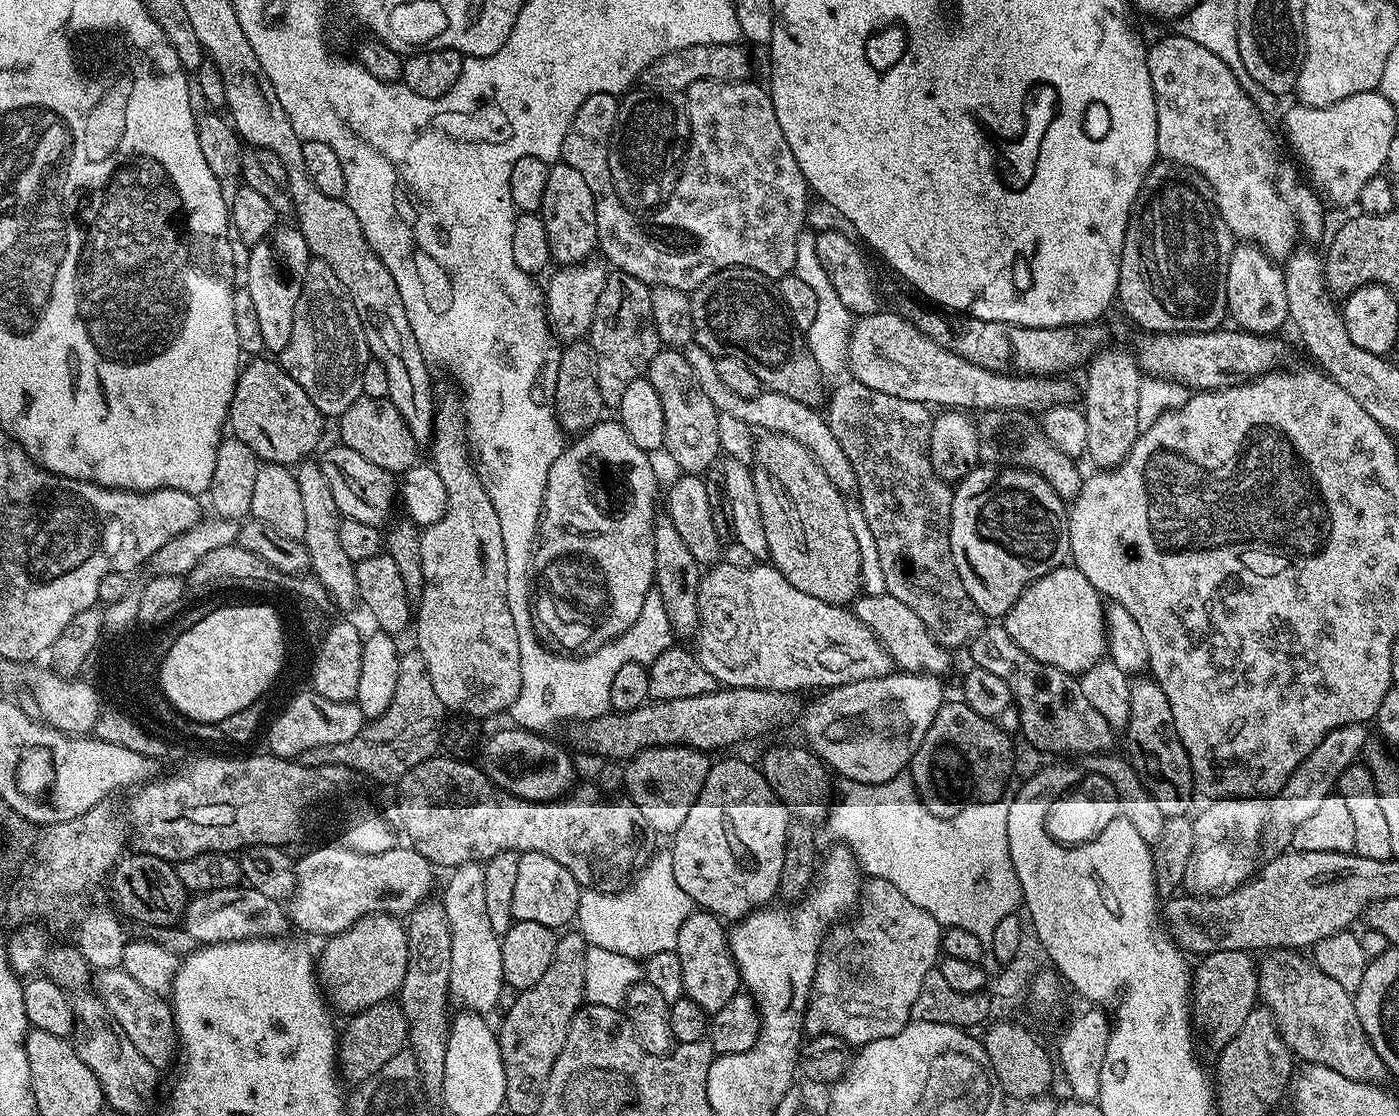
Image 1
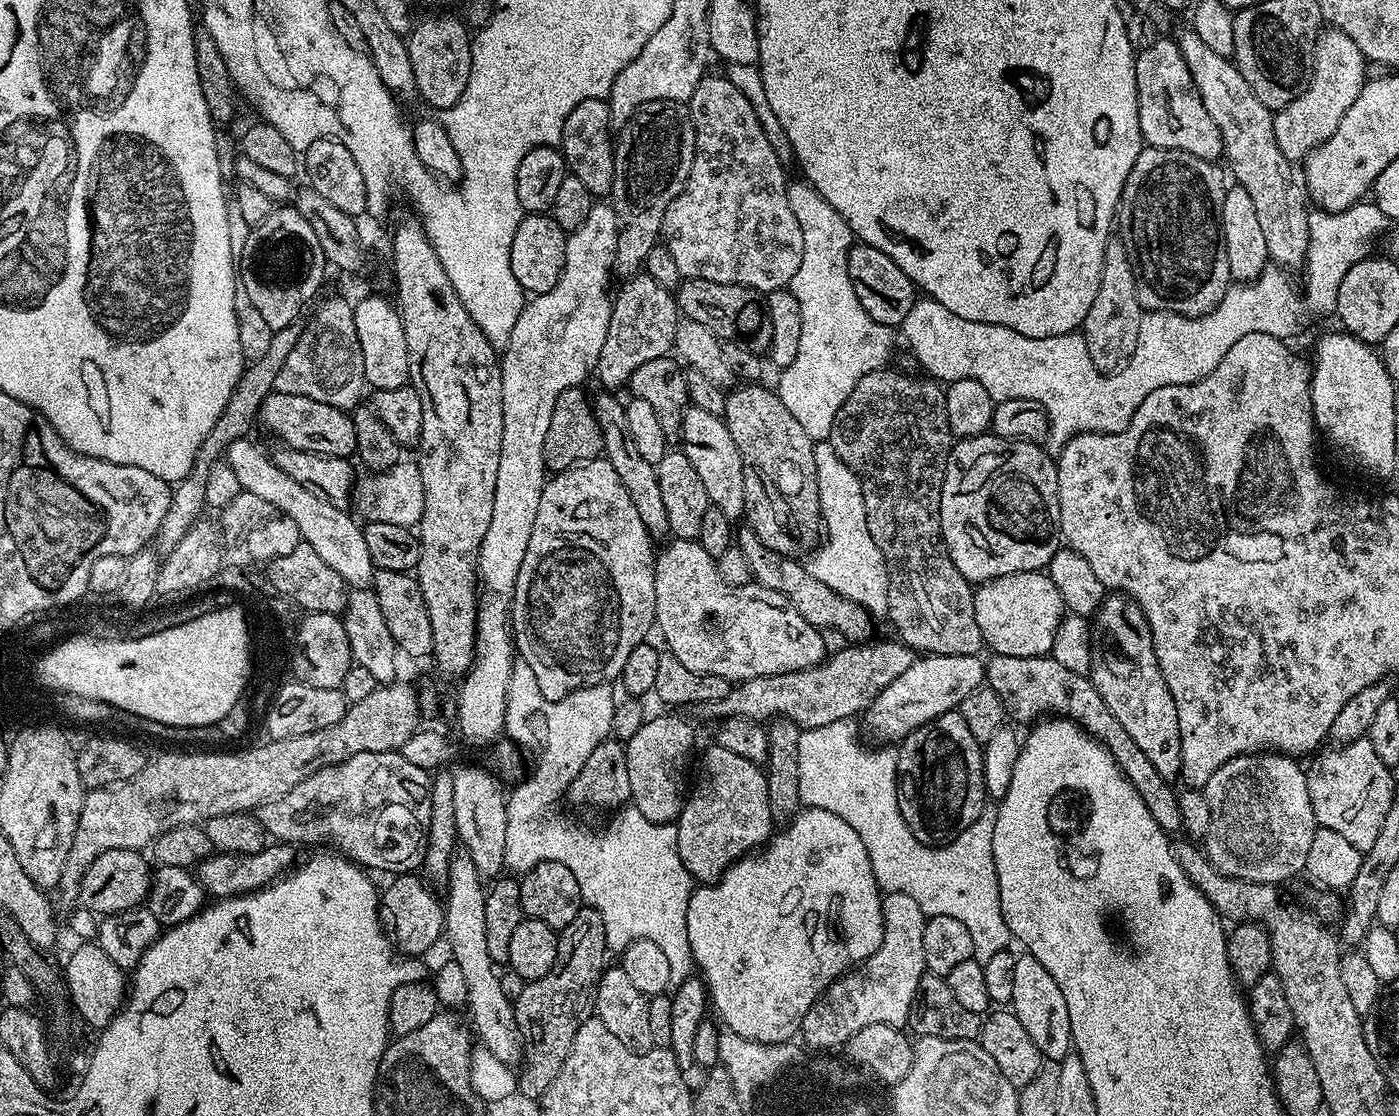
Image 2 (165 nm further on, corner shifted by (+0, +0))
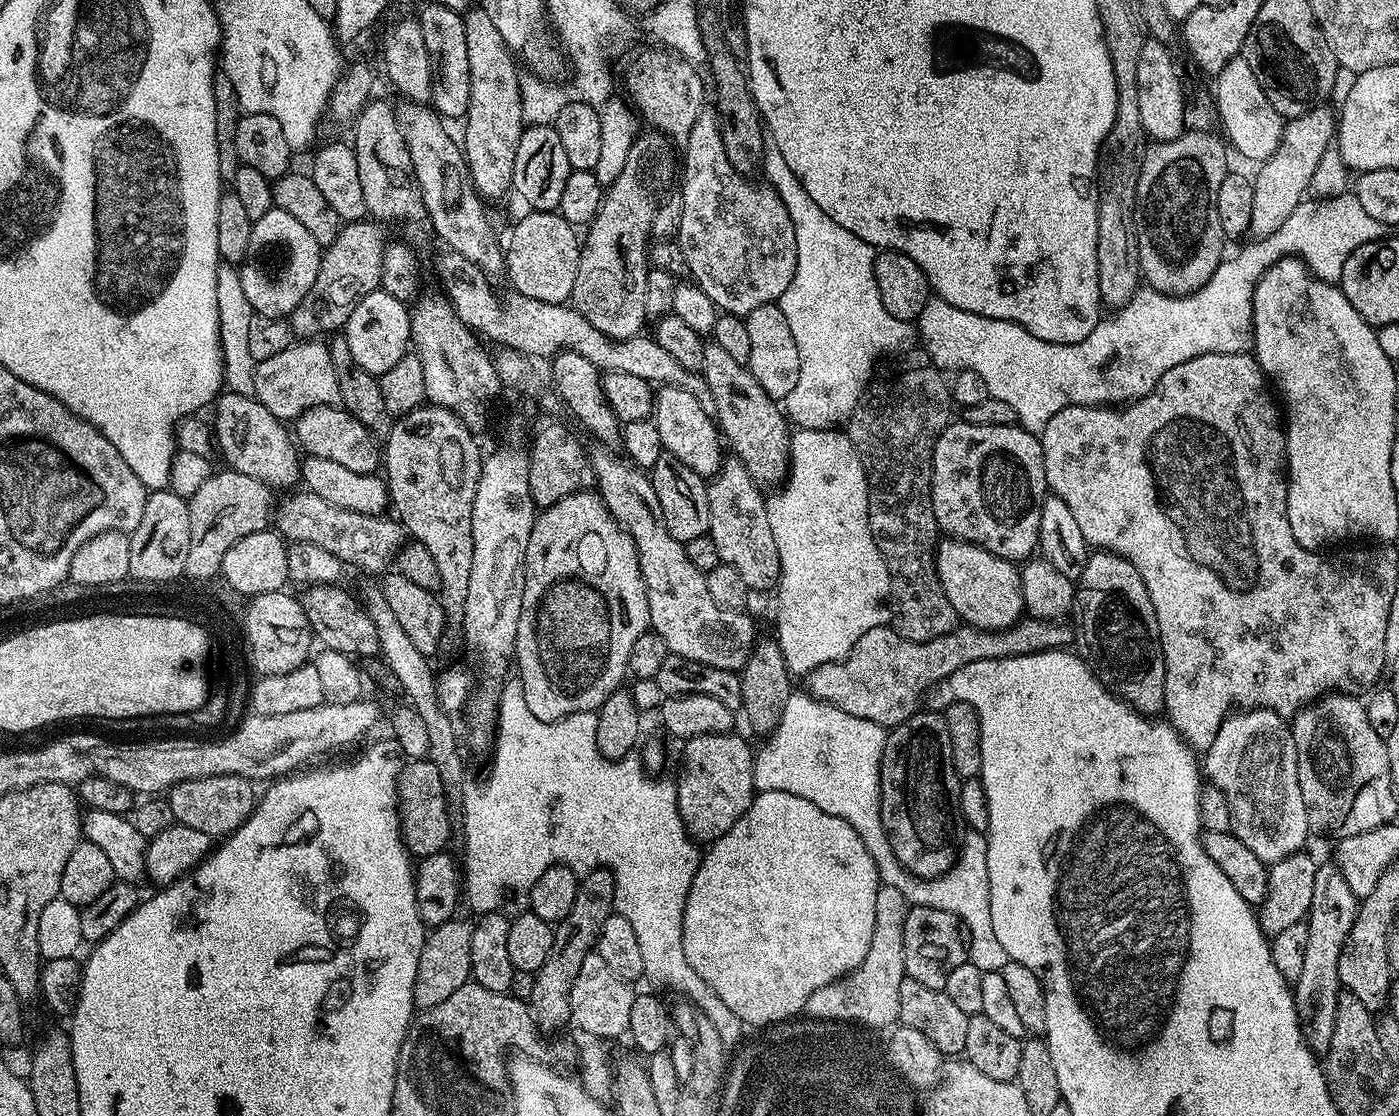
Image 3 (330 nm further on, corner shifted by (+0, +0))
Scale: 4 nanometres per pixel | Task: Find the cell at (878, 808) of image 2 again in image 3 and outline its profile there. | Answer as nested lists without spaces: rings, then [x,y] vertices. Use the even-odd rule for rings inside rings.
[[[793,691],[786,702],[784,711],[782,711],[781,721],[763,742],[761,748],[757,747],[754,752],[752,765],[754,766],[754,786],[757,793],[762,792],[785,792],[786,794],[798,794],[798,798],[806,798],[806,802],[814,802],[814,806],[818,806],[818,810],[826,810],[826,814],[834,814],[838,818],[842,818],[846,822],[850,822],[850,826],[854,826],[854,830],[858,830],[858,838],[862,838],[863,844],[866,846],[870,858],[874,858],[874,866],[880,875],[880,883],[886,886],[895,886],[897,890],[902,890],[902,894],[906,897],[909,905],[912,906],[930,906],[934,910],[950,910],[950,914],[954,914],[966,929],[966,939],[968,941],[968,960],[978,966],[978,970],[985,972],[1002,972],[1008,964],[1009,959],[1006,949],[1002,947],[1002,942],[998,942],[998,937],[994,935],[994,921],[990,919],[990,870],[986,870],[986,858],[988,857],[988,837],[983,832],[965,831],[962,836],[962,843],[958,849],[958,855],[954,866],[948,872],[944,872],[941,876],[935,876],[927,880],[921,876],[916,876],[912,872],[907,872],[902,866],[902,862],[898,862],[898,858],[894,854],[894,850],[890,846],[890,838],[888,831],[882,826],[882,810],[880,809],[880,763],[882,762],[882,754],[884,753],[884,741],[886,739],[886,730],[881,724],[870,722],[866,718],[854,718],[854,714],[846,714],[846,710],[830,706],[826,702],[816,700],[809,696],[807,691]]]

